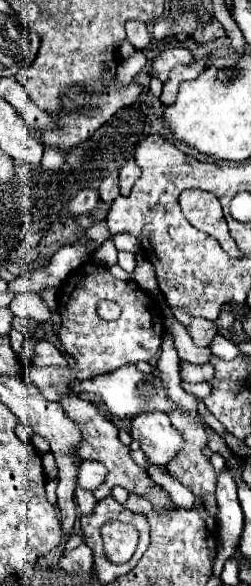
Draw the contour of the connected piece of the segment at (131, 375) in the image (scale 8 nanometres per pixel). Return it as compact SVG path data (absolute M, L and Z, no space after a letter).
M124 365L112 373L88 379L88 381L70 381L70 389L76 393L94 393L100 395L100 399L108 405L110 413L116 417L136 417L144 411L170 411L176 405L166 399L166 393L162 389L162 381L150 373L140 373L134 365Z

